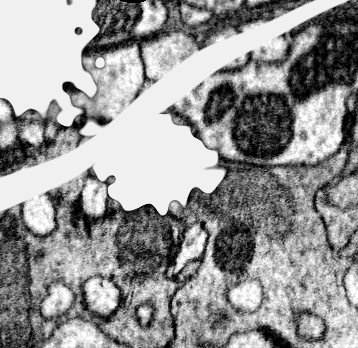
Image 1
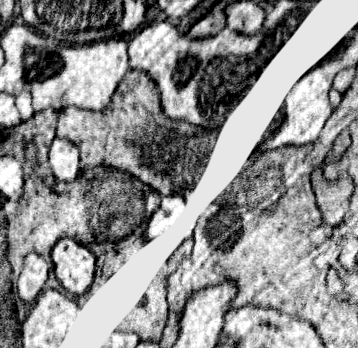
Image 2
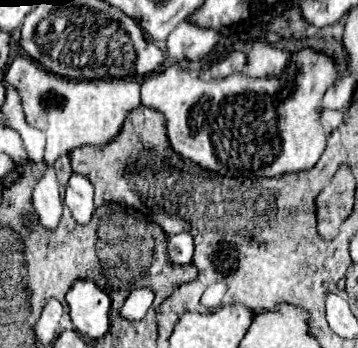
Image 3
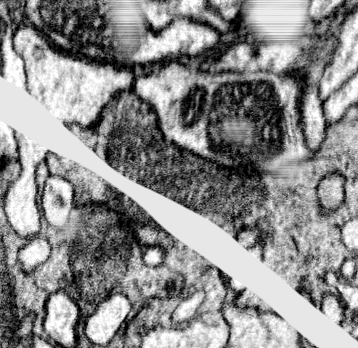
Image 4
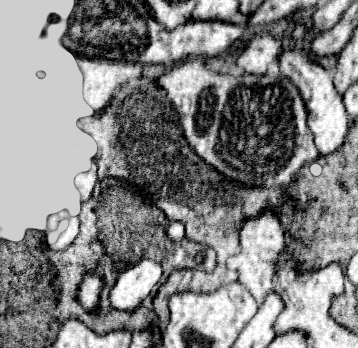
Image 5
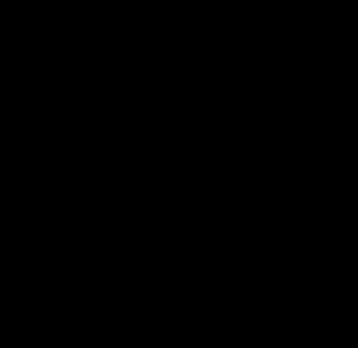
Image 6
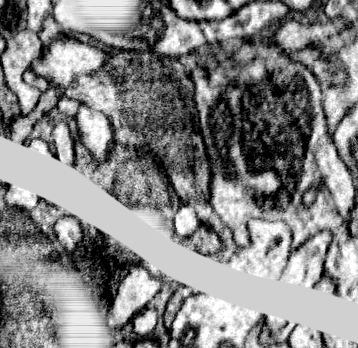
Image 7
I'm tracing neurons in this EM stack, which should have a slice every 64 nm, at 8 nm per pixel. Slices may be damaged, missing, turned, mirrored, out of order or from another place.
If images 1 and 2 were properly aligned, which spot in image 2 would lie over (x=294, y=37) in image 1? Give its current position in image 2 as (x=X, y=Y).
(x=262, y=3)

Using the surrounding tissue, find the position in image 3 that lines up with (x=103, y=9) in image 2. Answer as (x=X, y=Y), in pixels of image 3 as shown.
(x=112, y=48)

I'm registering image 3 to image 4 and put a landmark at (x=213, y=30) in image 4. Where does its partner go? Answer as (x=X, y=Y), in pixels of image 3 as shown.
(x=217, y=37)

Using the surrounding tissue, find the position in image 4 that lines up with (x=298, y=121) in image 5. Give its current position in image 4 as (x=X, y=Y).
(x=284, y=124)

